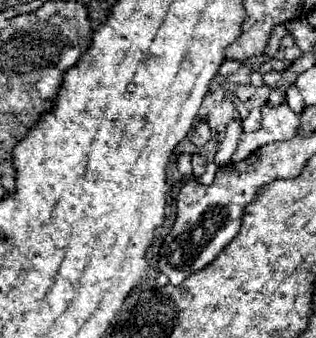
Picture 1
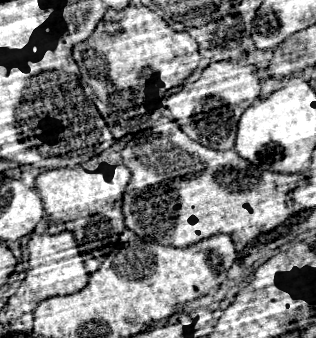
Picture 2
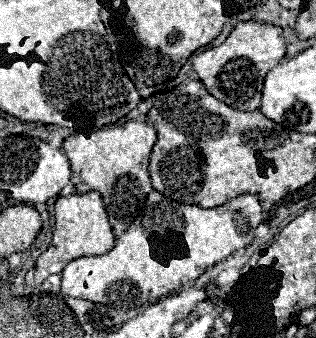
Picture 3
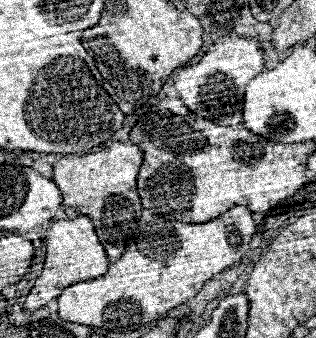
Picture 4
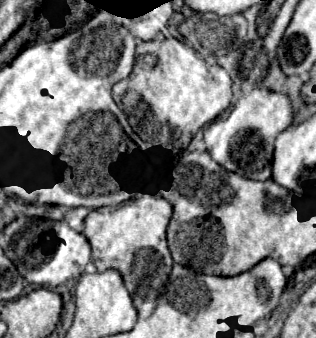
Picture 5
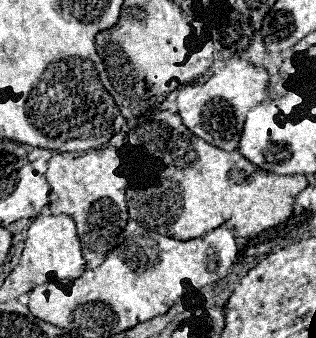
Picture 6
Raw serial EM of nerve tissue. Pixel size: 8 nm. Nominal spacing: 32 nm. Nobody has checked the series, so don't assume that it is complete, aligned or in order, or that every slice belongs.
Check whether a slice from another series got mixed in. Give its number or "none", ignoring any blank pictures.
1

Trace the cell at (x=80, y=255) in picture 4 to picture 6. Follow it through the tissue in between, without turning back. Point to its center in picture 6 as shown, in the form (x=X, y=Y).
(x=53, y=251)

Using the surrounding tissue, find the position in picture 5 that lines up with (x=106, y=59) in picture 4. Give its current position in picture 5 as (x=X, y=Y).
(x=136, y=112)

